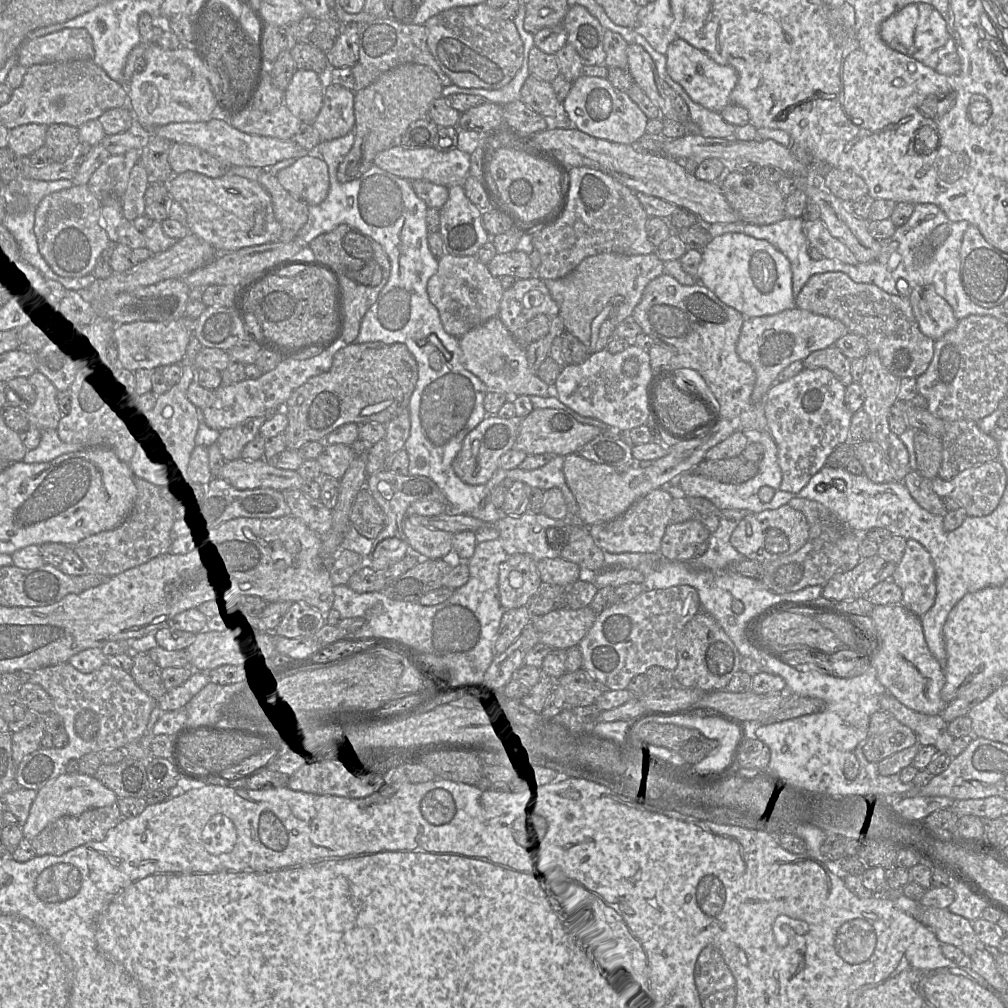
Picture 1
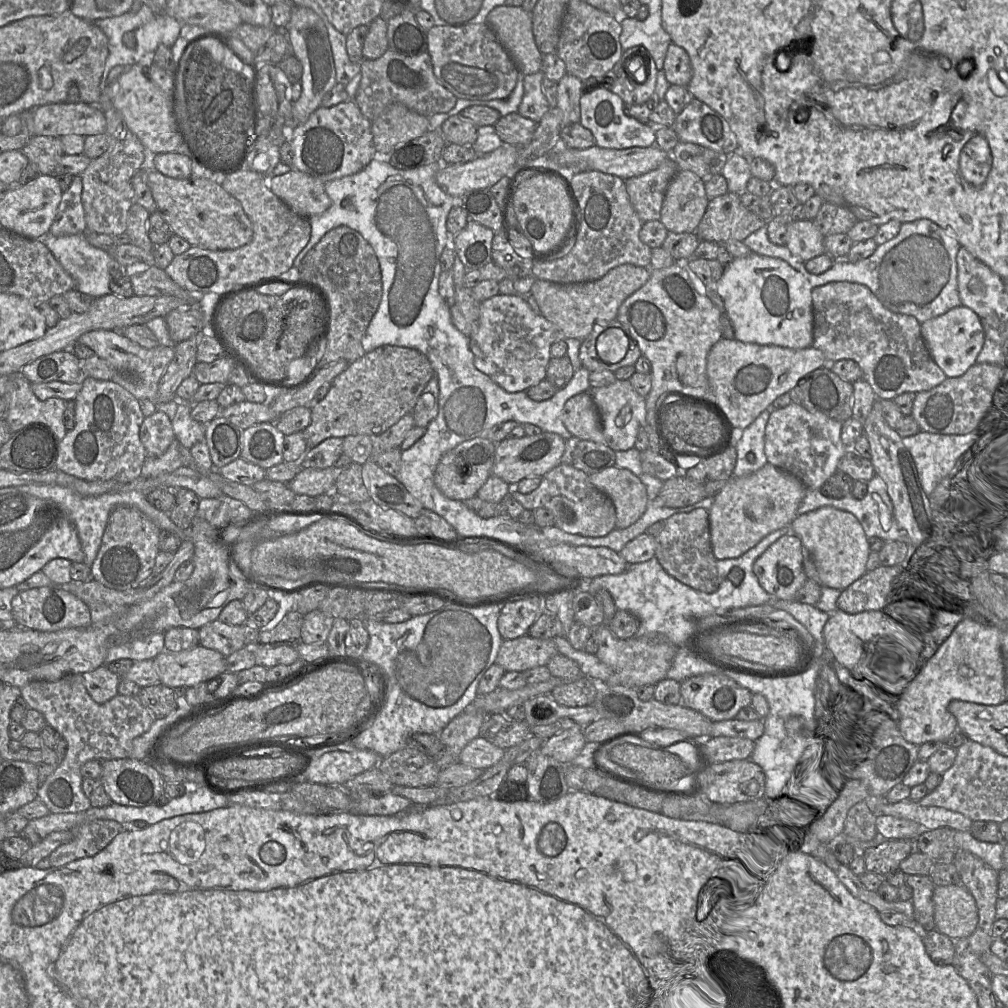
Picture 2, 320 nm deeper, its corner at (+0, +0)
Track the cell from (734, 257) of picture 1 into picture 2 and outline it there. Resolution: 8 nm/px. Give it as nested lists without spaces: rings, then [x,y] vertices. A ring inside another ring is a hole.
[[[750,253],[734,258],[717,284],[735,339],[744,343],[804,349],[813,343],[812,287],[786,261]]]

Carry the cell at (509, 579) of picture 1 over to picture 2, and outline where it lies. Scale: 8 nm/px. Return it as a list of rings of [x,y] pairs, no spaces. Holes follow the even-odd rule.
[[[533,597],[501,606],[497,627],[502,639],[515,639],[526,635],[544,611],[544,602],[543,598]]]

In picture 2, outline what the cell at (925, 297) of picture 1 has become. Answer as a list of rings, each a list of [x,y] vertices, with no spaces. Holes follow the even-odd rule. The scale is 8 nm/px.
[[[964,305],[923,322],[921,334],[933,360],[949,378],[963,375],[976,363],[986,338],[978,315]]]

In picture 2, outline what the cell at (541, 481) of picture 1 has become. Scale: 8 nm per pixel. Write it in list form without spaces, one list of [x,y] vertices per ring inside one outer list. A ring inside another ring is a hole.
[[[560,463],[542,476],[539,486],[528,494],[511,487],[511,495],[524,509],[546,508],[554,516],[555,526],[569,534],[602,537],[616,528],[616,510],[611,498],[596,488],[588,475],[570,465]]]

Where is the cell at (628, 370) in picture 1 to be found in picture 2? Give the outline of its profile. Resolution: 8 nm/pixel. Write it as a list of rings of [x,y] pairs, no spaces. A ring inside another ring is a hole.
[[[615,380],[607,386],[592,387],[589,393],[601,418],[605,444],[615,452],[634,448],[639,429],[645,427],[646,397],[639,395],[629,380]]]

